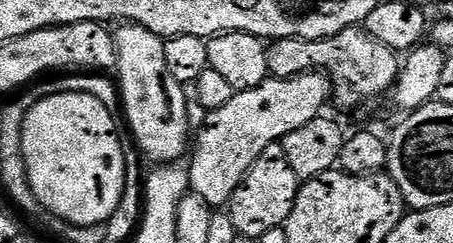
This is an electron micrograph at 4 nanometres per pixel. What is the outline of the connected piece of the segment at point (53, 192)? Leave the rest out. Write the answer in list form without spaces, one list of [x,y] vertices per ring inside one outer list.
[[[52,93],[41,97],[28,111],[22,124],[22,158],[26,164],[28,183],[36,199],[48,213],[64,219],[70,225],[105,226],[116,211],[124,191],[123,138],[114,126],[115,114],[87,93]]]

